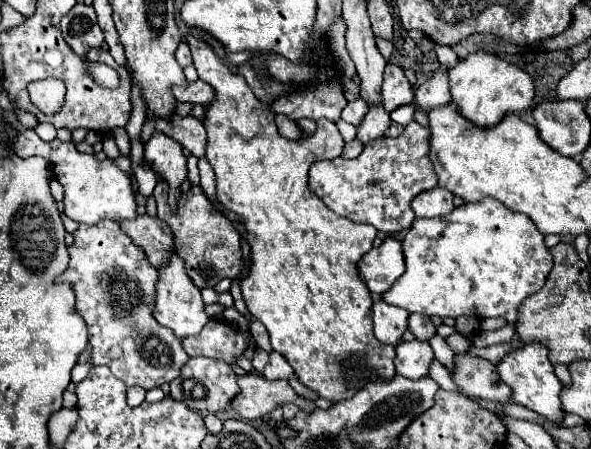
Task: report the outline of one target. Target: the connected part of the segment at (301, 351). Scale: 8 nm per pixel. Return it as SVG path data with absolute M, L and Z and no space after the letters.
M187 36L185 38L189 48L191 48L191 54L193 54L193 66L199 70L199 80L207 82L213 90L215 90L215 98L209 102L209 106L205 108L205 118L201 120L205 130L207 130L207 150L205 150L205 158L207 162L211 164L213 172L215 172L215 188L217 188L217 200L227 208L227 210L233 210L237 216L239 216L239 222L245 226L247 230L247 244L251 248L251 272L249 276L241 282L241 294L243 294L243 300L249 308L249 312L267 328L269 332L269 338L271 338L271 346L295 368L295 374L297 378L311 390L315 390L321 398L327 398L327 400L333 400L333 402L339 402L339 400L347 400L351 398L355 392L359 392L363 388L365 382L371 380L371 364L375 360L377 364L377 378L381 380L391 380L395 376L395 366L393 366L393 358L395 358L395 348L393 346L383 346L375 336L373 336L373 322L371 322L371 292L367 290L367 286L361 282L361 278L357 276L357 262L359 262L359 256L367 254L371 248L373 248L373 240L377 236L377 230L371 226L371 224L355 224L343 216L337 216L333 210L329 210L323 200L319 200L311 190L309 190L309 166L317 160L329 160L329 158L337 158L343 150L343 138L337 130L337 126L325 118L319 118L317 120L317 130L313 136L305 136L305 138L299 138L299 140L287 140L279 134L277 126L275 126L275 112L271 110L269 104L263 104L255 94L253 90L249 88L249 84L245 82L243 76L239 74L233 74L229 70L229 66L225 64L225 60L221 60L213 48L203 42L201 38L197 36Z

